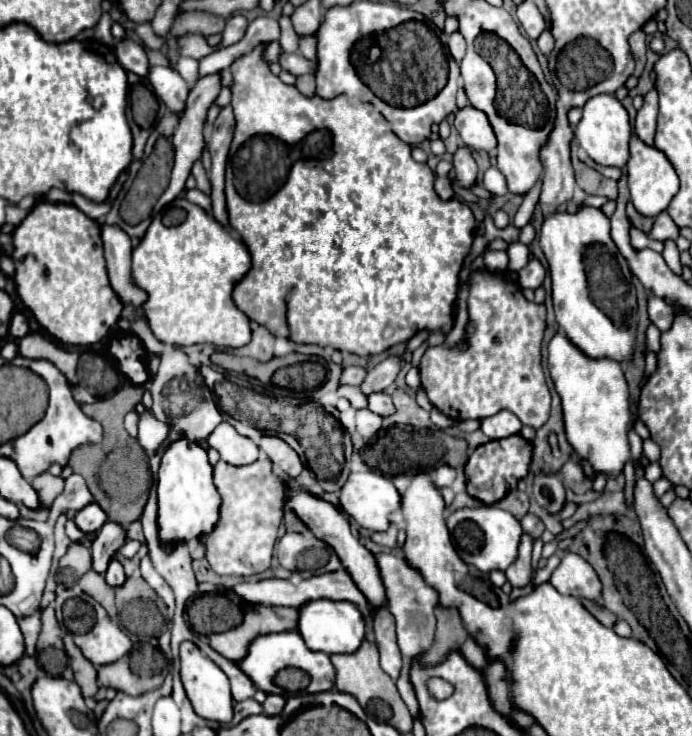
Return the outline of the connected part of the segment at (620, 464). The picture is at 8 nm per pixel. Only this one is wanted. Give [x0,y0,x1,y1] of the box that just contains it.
[549,332,631,478]

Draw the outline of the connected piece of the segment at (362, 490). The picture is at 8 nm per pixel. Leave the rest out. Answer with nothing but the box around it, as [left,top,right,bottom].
[339,470,401,532]

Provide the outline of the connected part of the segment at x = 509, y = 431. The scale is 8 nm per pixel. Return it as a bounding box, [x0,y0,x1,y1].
[481,410,521,440]

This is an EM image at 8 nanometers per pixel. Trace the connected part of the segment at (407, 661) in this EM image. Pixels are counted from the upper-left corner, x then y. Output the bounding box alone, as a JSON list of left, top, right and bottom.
[377,552,439,719]

